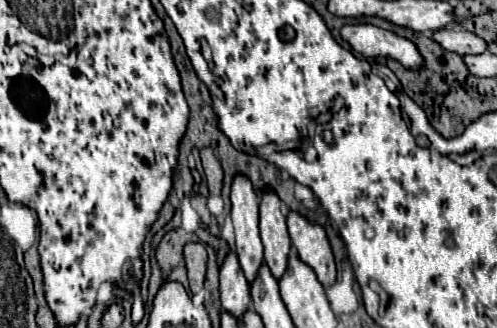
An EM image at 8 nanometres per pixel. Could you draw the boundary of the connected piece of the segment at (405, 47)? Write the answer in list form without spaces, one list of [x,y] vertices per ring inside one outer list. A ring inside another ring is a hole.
[[[369,23],[343,25],[341,37],[365,57],[391,57],[411,69],[417,69],[423,63],[417,47],[409,39],[403,39]]]

